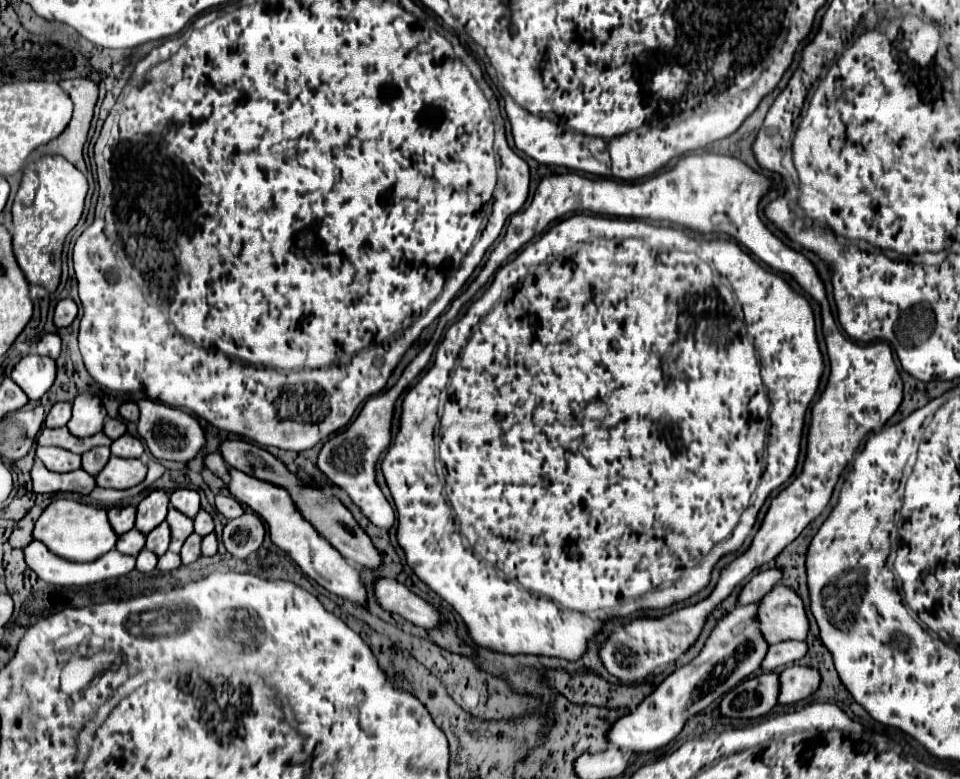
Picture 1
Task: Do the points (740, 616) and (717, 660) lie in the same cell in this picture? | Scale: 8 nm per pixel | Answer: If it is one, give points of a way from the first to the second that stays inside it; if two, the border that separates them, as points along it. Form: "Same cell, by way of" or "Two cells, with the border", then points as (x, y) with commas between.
Same cell, by way of (729, 649)

